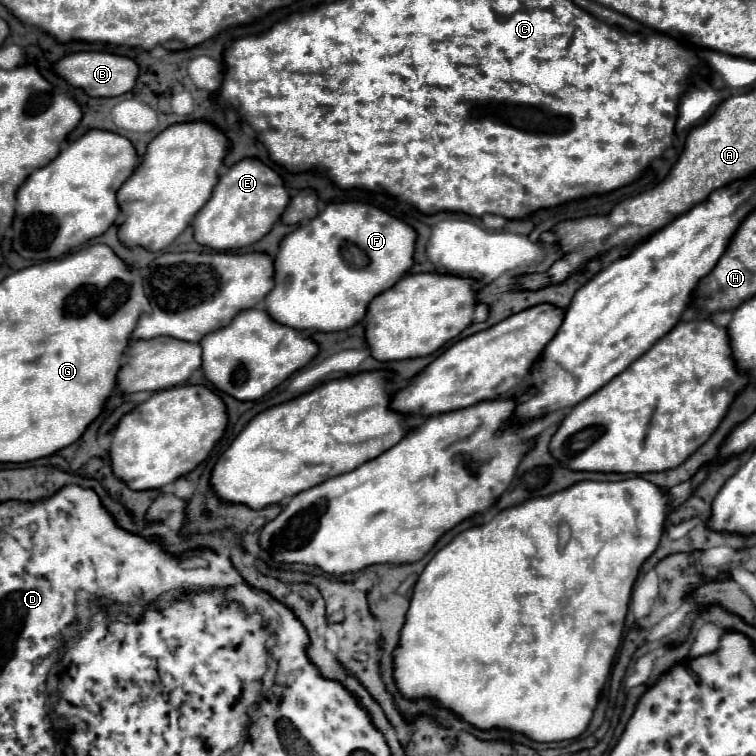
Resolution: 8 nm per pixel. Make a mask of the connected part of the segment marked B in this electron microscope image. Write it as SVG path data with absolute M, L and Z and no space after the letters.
M85 51L85 53L71 53L65 59L61 59L55 67L55 71L67 79L69 85L85 89L91 97L117 97L123 93L129 93L139 77L139 65L121 55L113 53L101 53L101 51Z

